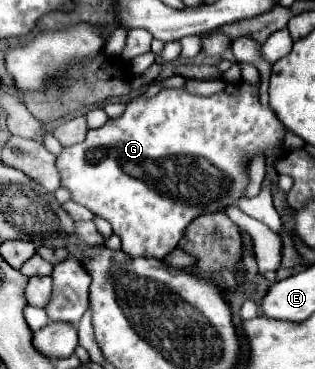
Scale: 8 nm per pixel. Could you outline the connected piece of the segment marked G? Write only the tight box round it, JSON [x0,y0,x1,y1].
[57,82,285,260]

